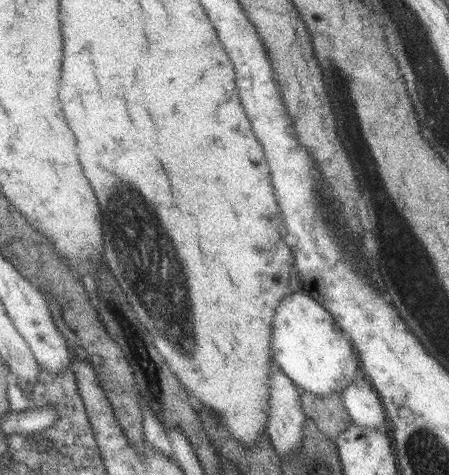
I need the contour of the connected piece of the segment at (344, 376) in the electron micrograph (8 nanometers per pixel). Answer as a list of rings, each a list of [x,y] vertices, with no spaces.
[[[303,289],[287,294],[280,303],[280,310],[274,316],[274,334],[272,334],[272,350],[274,358],[284,370],[284,374],[300,388],[301,391],[311,392],[317,396],[328,396],[335,392],[342,392],[348,388],[356,378],[356,370],[361,368],[358,352],[354,350],[345,332],[339,327],[334,317],[326,310],[320,301],[312,298]]]

